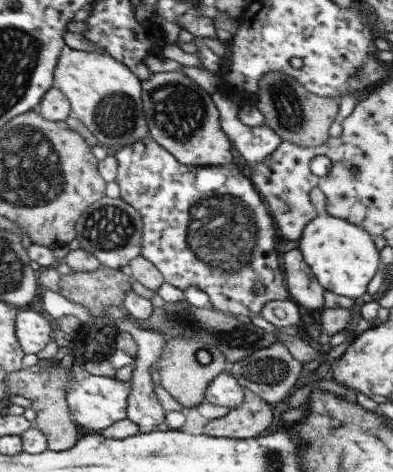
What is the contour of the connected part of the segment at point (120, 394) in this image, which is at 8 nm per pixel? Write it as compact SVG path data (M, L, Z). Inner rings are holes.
M74 369L74 382L68 388L68 402L74 420L85 428L94 431L113 426L128 417L128 401L133 385L132 380L125 382L119 378L97 376L80 369Z

